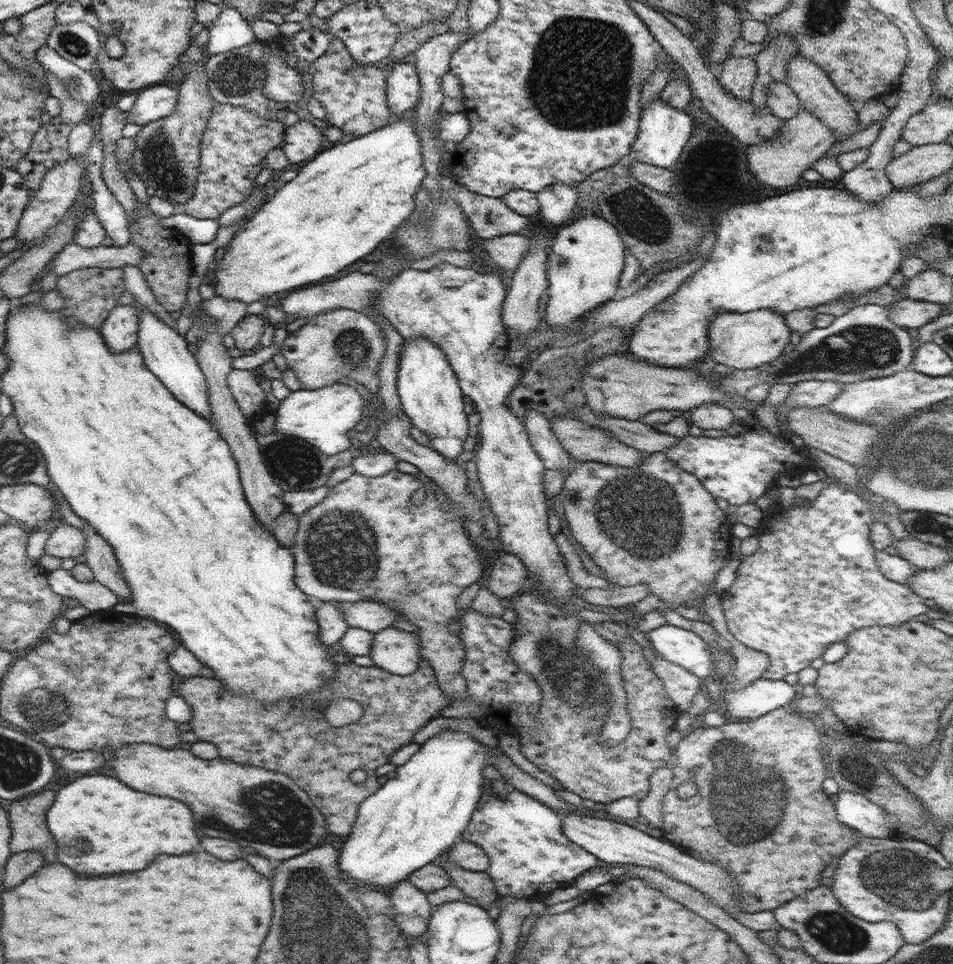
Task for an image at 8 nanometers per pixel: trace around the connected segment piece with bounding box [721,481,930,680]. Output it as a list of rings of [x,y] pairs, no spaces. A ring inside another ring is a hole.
[[[828,481],[828,486],[822,489],[820,495],[810,502],[810,504],[808,503],[808,506],[801,506],[800,504],[785,509],[780,504],[777,504],[777,507],[779,510],[775,514],[770,515],[770,512],[768,512],[768,515],[763,517],[761,524],[756,530],[759,549],[750,556],[742,556],[741,563],[736,570],[734,584],[721,595],[726,624],[728,630],[734,635],[734,638],[741,644],[770,656],[770,666],[762,674],[762,677],[770,680],[782,680],[787,674],[792,674],[792,672],[799,673],[803,668],[810,666],[810,662],[822,657],[828,646],[836,642],[845,642],[847,636],[852,631],[874,625],[900,625],[901,623],[908,622],[908,620],[913,619],[915,616],[926,615],[929,612],[930,608],[926,604],[923,604],[924,600],[916,592],[913,592],[906,585],[900,585],[887,580],[883,576],[882,570],[878,568],[878,563],[876,563],[877,550],[874,548],[870,538],[871,524],[874,522],[871,507],[869,503],[854,491],[847,490],[845,486],[840,486],[836,482]]]

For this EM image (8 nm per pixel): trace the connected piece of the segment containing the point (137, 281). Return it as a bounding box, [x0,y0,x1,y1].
[122,266,178,332]

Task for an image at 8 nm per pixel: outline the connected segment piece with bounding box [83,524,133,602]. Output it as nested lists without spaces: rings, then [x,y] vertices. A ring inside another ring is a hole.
[[[85,524],[83,531],[86,533],[83,555],[95,580],[118,595],[121,601],[132,602],[132,590],[126,583],[112,546],[90,524]]]

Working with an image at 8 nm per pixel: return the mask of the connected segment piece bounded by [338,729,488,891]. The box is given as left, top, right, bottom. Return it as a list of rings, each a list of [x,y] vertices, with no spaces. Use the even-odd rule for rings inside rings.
[[[444,729],[424,740],[420,749],[398,767],[396,777],[388,779],[376,792],[366,797],[360,808],[348,840],[339,845],[340,871],[351,886],[366,883],[389,891],[396,883],[430,862],[438,862],[456,842],[462,839],[473,812],[482,797],[484,767],[488,762],[488,749],[474,735],[462,729]]]

